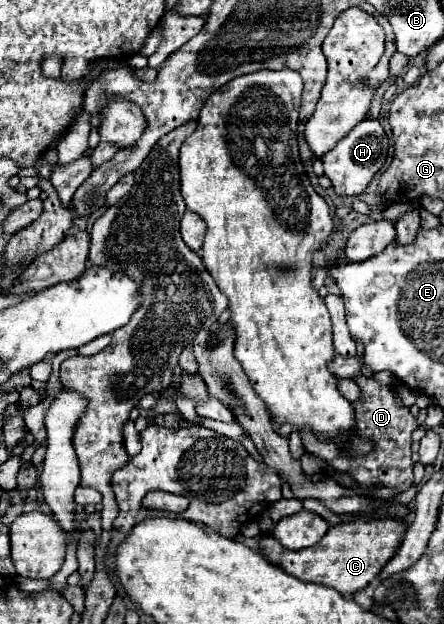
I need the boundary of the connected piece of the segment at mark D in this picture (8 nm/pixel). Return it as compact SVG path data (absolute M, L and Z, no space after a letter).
M358 375L356 383L362 389L362 401L354 403L356 409L356 431L362 437L374 439L376 447L370 455L366 455L364 461L356 461L356 459L346 459L346 455L338 455L338 443L334 441L318 441L314 439L314 435L310 435L310 431L300 431L302 435L302 443L306 447L308 453L328 461L336 471L346 471L350 473L356 483L360 485L360 489L366 489L370 485L386 485L386 487L398 487L400 491L408 489L414 483L414 475L412 475L412 433L418 429L418 421L416 417L412 417L410 409L400 401L400 397L396 397L392 393L390 385L382 385L376 383L372 377L364 377Z

